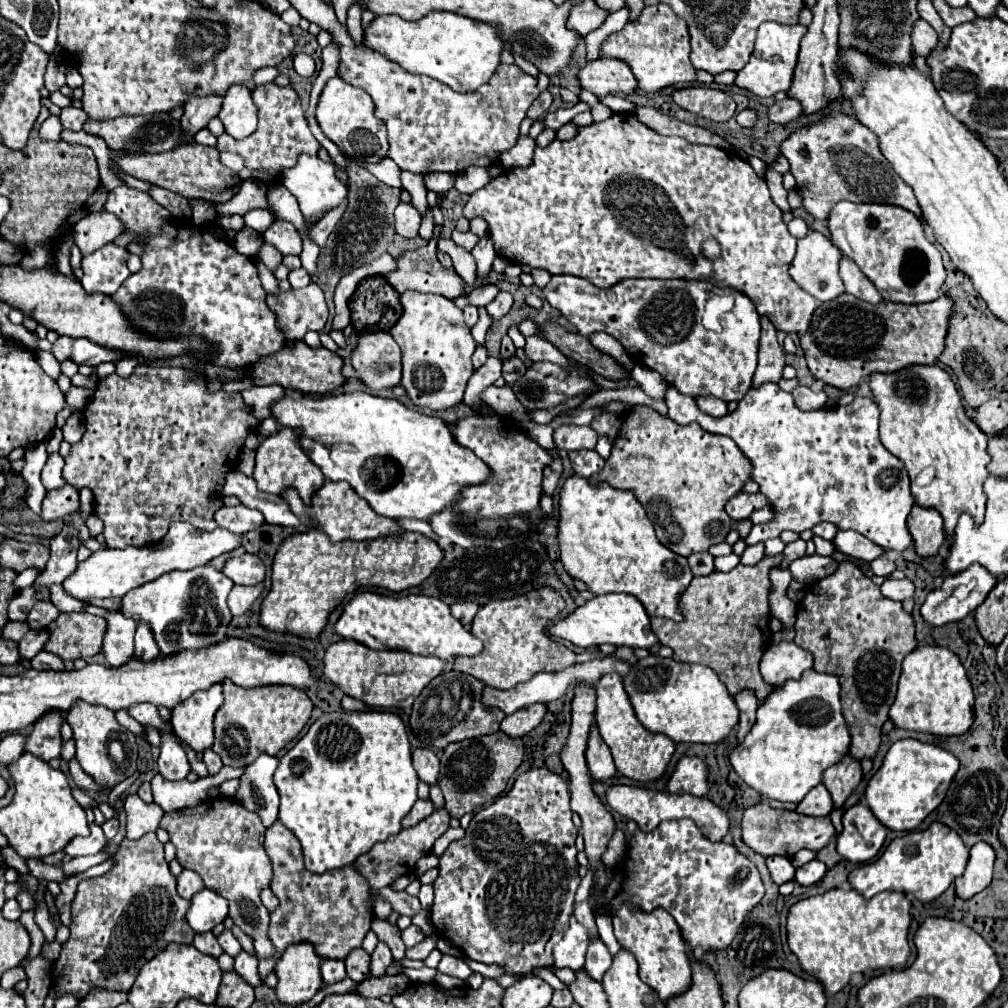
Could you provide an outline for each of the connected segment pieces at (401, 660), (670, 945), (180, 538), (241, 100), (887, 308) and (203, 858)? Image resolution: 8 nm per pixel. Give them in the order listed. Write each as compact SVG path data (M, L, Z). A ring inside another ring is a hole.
M340 639L326 649L324 657L324 677L340 685L340 689L364 701L368 707L412 707L414 699L422 689L444 671L446 663L432 655L412 655L400 649L376 651L354 639Z
M624 901L618 911L614 911L612 925L622 949L634 953L640 965L642 981L652 985L652 989L656 989L662 1001L668 1001L672 995L684 993L688 989L690 963L686 955L686 943L680 933L680 927L676 927L674 917L666 909L654 909L652 913L644 913L642 909L636 909L634 905L628 905L628 901Z
M172 523L168 535L152 545L144 547L126 547L126 549L100 549L92 553L86 561L78 563L76 573L62 583L64 591L76 599L106 599L106 597L124 597L130 589L140 587L142 583L154 581L156 577L170 573L174 569L188 571L200 565L206 565L210 559L228 553L240 547L242 537L228 533L226 529L216 527L214 531L200 531L190 523Z
M232 85L224 95L220 121L224 129L234 139L244 139L256 131L256 105L252 101L252 91L244 85Z
M842 293L840 297L818 305L808 331L800 337L800 347L804 349L814 379L822 379L838 389L850 389L876 371L892 373L906 365L934 365L944 351L952 309L954 301L948 295L922 305L868 305L868 301ZM852 347L858 353L850 355L848 351L852 351Z
M218 797L208 799L196 807L166 813L160 827L170 833L170 841L176 847L176 859L184 869L196 871L204 885L218 891L230 903L232 921L248 933L254 941L258 957L276 957L274 945L268 941L270 911L260 901L260 891L270 887L272 861L264 851L264 831L260 817L246 811L236 799Z

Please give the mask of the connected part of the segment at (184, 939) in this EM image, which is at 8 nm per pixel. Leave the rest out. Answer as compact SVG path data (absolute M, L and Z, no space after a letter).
M146 833L136 841L124 839L118 851L112 853L112 861L114 865L108 873L78 883L78 891L72 901L70 939L62 945L62 953L52 965L52 987L56 995L70 993L84 999L92 989L130 991L140 967L160 953L168 941L190 945L194 939L192 927L186 921L190 901L178 895L176 877L170 873L168 861L164 859L164 845L158 841L156 833Z

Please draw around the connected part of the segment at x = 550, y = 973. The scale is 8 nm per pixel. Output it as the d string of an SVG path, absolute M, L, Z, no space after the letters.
M548 968L535 969L533 974L538 975L544 979L554 990L562 990L568 988L566 984L561 982L555 975L554 971Z

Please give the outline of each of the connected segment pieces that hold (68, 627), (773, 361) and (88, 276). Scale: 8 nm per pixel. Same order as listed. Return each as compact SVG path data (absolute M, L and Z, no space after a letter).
M60 613L56 621L48 625L50 639L44 645L46 651L58 655L60 659L88 659L100 653L100 645L104 641L104 617L96 617L90 613Z
M760 317L762 323L762 337L760 337L760 349L758 349L758 369L754 375L752 387L758 387L762 383L774 381L778 383L782 379L782 367L784 367L784 349L778 343L778 331L772 325L772 321Z
M112 243L94 251L92 255L82 259L84 271L84 291L86 293L106 293L112 295L130 275L126 267L128 251L124 247L116 247Z

